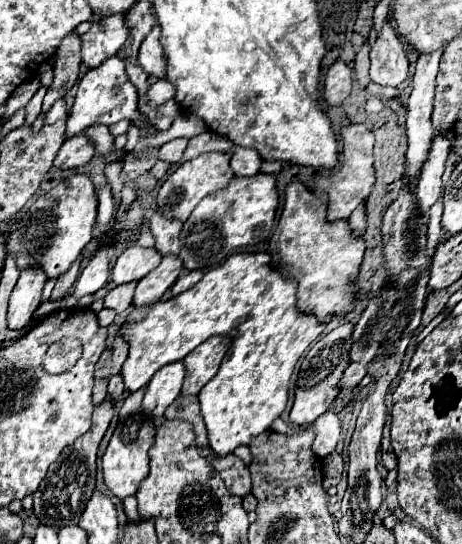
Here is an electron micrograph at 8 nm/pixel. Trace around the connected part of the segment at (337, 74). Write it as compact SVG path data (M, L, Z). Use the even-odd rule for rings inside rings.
M336 61L330 65L326 79L324 79L324 101L328 105L340 105L348 95L352 87L352 71L342 61Z

